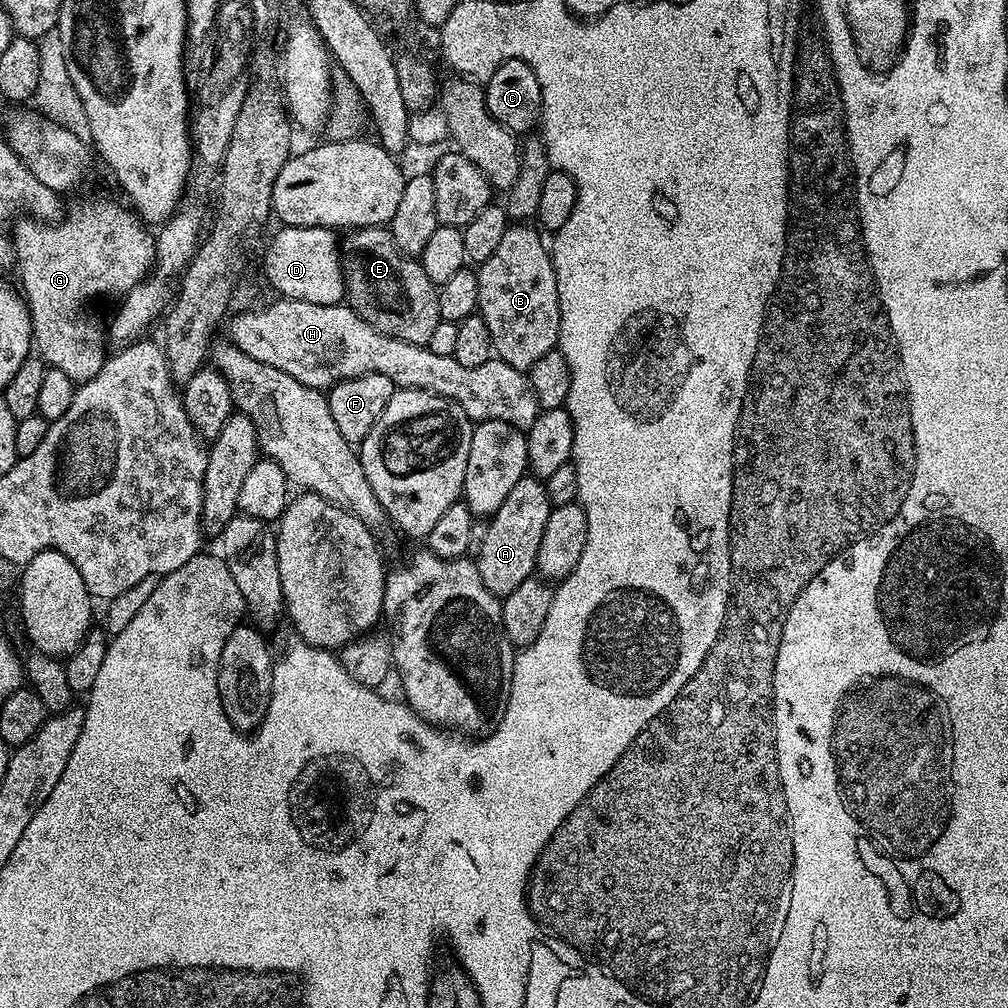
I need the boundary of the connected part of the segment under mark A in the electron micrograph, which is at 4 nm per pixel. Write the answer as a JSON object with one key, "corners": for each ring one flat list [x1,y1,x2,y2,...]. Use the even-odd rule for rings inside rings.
{"corners":[[525,474,503,499,501,506,487,521,484,537,479,537,480,553,474,556,482,582,495,596,506,597,514,586,529,579,536,572,536,559,542,542,542,530,546,530,546,518,550,518,553,502,548,496,543,479]]}

